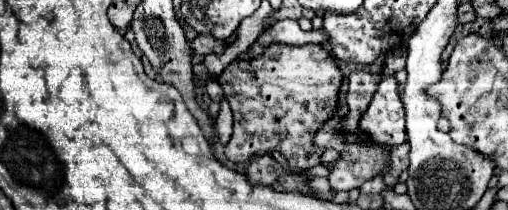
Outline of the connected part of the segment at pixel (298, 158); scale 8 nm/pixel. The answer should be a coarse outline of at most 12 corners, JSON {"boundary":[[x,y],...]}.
{"boundary":[[320,45],[242,53],[226,157],[312,169],[342,73]]}

